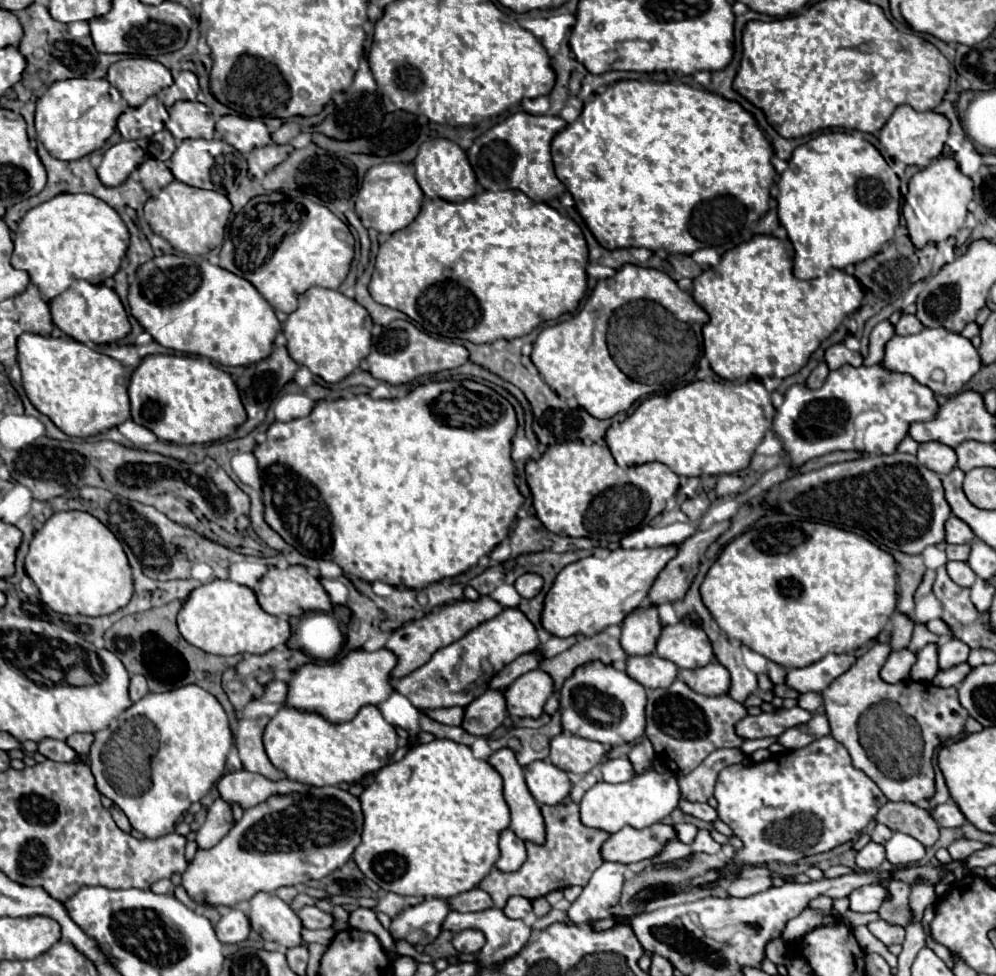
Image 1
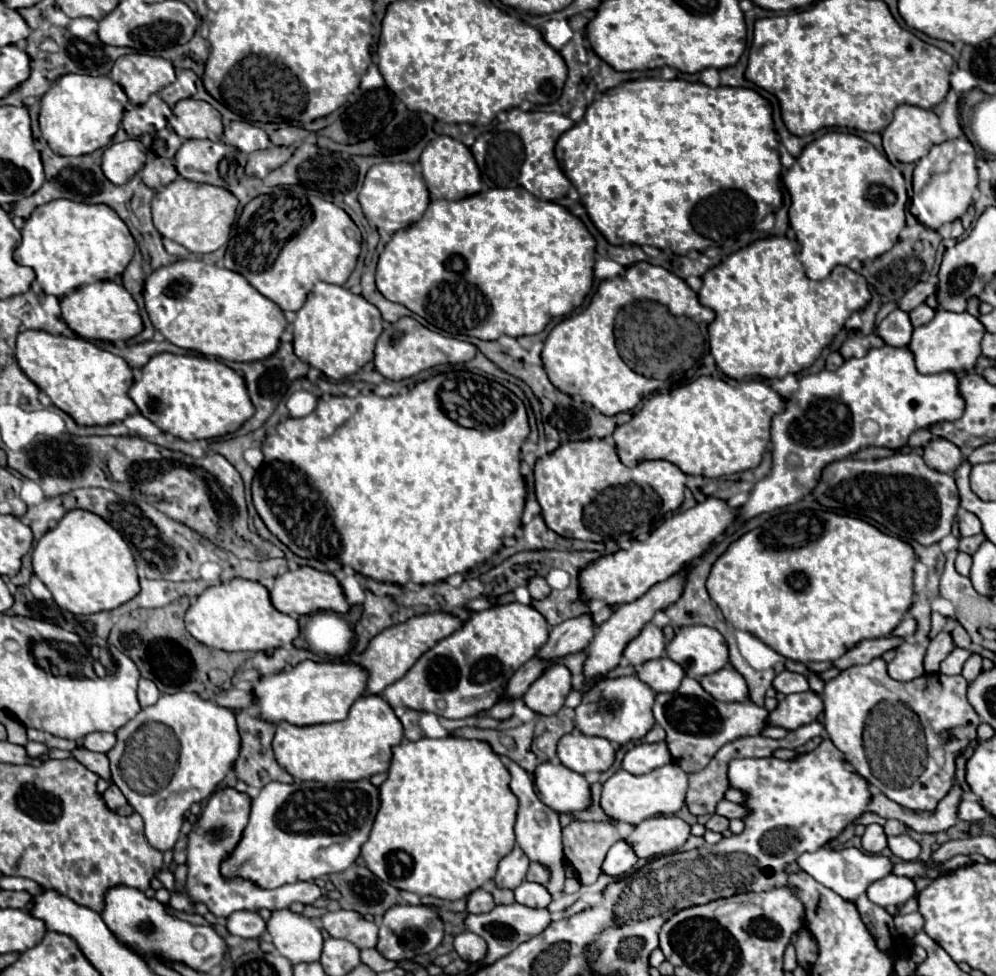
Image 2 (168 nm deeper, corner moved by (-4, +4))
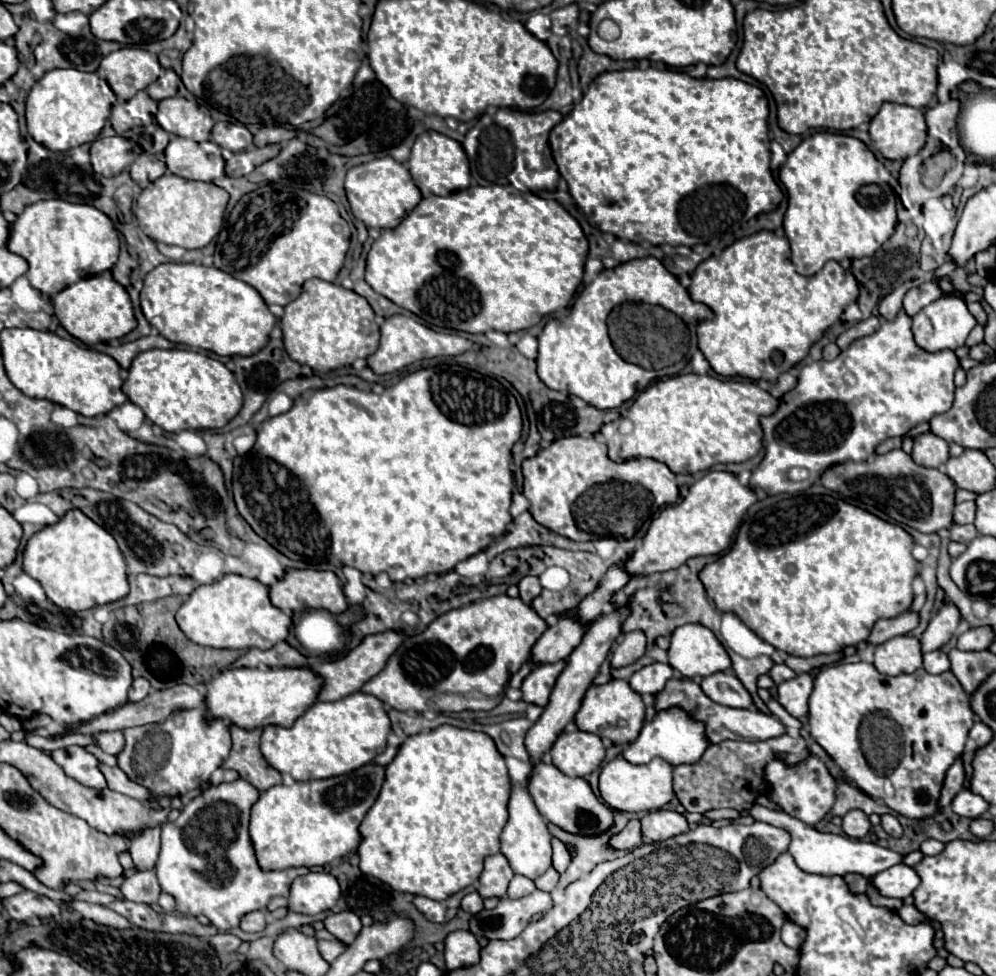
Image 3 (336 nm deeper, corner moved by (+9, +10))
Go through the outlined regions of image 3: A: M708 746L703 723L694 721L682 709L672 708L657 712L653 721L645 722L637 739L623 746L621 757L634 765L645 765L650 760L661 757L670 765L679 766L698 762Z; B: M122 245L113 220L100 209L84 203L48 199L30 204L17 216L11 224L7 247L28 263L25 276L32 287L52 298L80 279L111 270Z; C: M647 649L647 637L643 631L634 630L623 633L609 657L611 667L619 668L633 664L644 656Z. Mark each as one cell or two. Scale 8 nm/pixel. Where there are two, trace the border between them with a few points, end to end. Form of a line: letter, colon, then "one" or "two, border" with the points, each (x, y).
A: one
B: one
C: one

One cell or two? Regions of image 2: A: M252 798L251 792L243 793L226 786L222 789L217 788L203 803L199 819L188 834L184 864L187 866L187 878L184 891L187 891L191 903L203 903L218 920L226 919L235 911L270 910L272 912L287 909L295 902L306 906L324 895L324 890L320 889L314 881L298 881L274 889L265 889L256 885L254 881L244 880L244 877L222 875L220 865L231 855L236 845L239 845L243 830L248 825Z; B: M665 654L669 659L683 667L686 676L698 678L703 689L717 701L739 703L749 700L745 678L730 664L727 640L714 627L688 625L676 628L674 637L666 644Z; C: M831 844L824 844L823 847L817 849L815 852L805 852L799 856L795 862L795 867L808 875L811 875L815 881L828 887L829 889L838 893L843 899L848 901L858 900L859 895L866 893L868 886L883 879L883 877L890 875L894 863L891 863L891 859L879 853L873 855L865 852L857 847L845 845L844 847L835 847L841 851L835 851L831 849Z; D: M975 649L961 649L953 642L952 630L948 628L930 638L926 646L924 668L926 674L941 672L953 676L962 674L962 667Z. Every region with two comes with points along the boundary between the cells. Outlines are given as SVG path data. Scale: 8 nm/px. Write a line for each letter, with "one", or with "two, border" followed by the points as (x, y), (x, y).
A: one
B: two, border (729, 664), (715, 672), (698, 678)
C: one
D: two, border (955, 646), (941, 661), (940, 671)

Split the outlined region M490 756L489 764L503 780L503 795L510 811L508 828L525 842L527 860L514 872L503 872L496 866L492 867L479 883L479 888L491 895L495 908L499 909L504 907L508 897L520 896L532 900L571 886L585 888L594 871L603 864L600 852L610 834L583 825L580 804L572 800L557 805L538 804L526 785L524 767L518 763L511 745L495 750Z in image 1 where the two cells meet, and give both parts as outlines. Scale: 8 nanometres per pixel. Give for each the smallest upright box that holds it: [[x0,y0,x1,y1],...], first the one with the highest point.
[[488,745,545,843],[478,800,610,909]]

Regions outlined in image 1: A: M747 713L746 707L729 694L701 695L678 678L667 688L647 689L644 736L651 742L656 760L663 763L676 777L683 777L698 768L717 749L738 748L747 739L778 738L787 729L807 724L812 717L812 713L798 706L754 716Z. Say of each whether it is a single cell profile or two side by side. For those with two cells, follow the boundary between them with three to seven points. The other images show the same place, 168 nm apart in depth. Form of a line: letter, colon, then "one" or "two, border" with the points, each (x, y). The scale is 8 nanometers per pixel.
A: two, border (747, 715), (734, 726), (734, 732), (744, 739)

